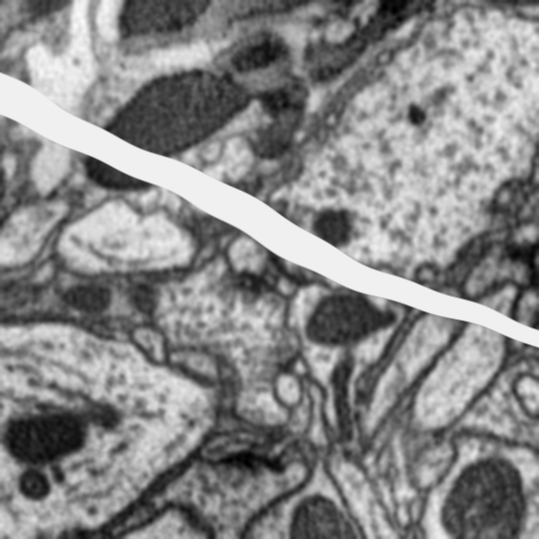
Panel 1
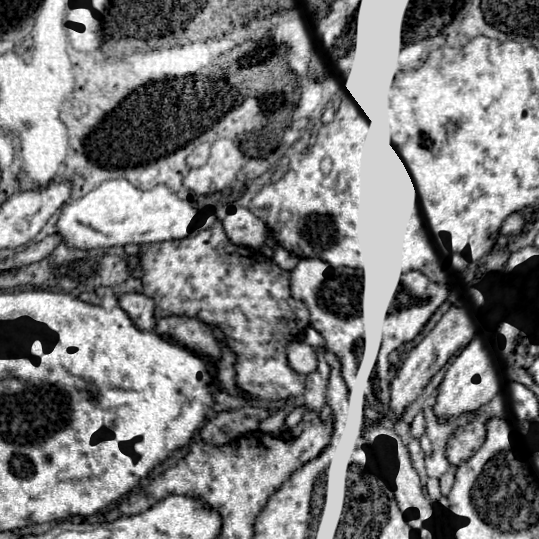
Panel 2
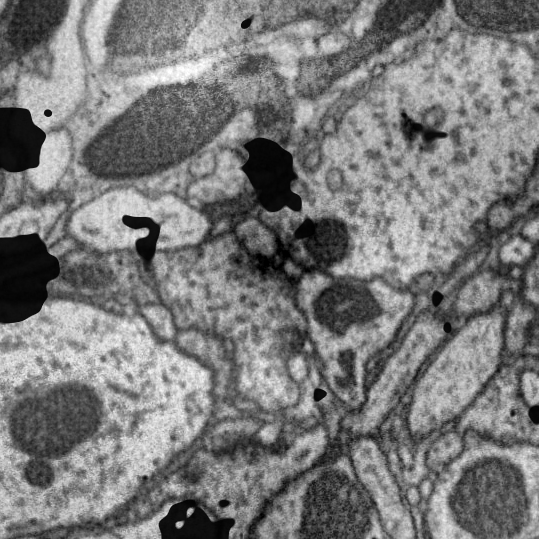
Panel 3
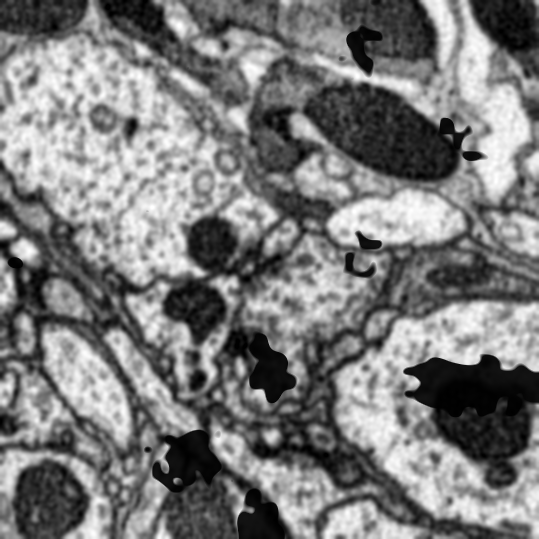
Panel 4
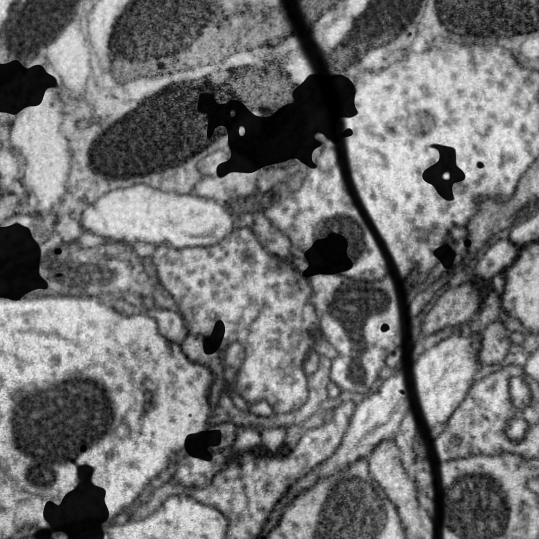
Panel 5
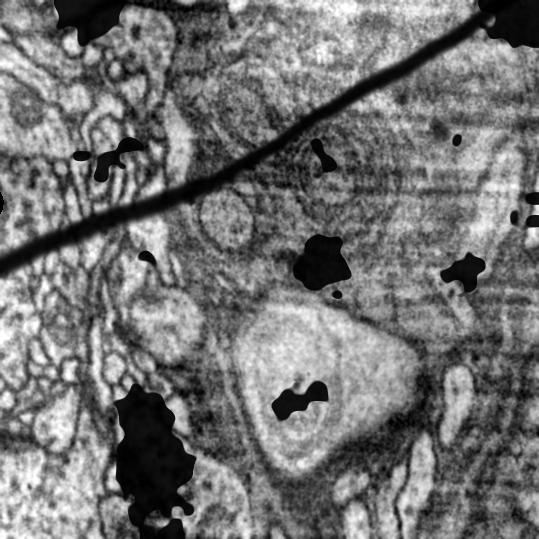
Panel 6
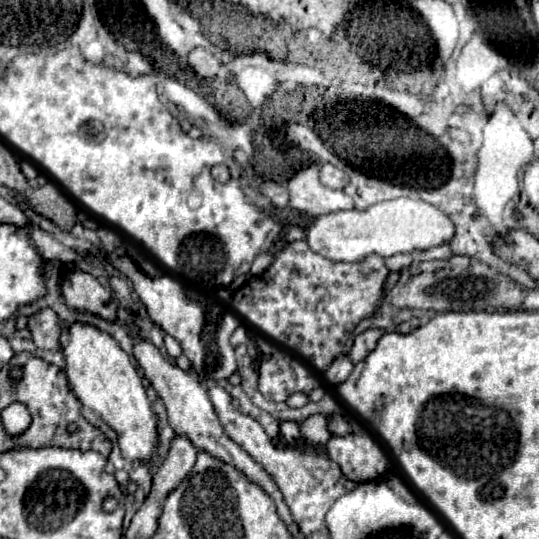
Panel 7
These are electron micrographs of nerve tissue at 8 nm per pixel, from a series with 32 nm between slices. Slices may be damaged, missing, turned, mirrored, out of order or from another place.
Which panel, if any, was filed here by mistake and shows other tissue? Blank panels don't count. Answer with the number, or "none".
6

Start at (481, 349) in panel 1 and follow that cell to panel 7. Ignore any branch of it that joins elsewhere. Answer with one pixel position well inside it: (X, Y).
(99, 372)

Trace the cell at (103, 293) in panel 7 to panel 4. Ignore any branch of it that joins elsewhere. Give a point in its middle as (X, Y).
(62, 298)

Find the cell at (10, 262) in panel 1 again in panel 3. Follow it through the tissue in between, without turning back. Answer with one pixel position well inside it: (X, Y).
(22, 230)

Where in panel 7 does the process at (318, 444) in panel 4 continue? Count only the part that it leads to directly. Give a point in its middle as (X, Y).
(337, 425)

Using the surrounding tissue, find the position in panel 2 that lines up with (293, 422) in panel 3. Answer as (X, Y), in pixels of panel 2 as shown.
(299, 414)

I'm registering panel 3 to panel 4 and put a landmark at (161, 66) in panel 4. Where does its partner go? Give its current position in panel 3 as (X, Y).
(377, 66)

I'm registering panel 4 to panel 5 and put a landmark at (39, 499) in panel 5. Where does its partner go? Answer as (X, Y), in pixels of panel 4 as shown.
(503, 500)

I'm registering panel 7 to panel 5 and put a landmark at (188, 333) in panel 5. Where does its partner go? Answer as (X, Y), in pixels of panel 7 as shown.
(348, 349)

